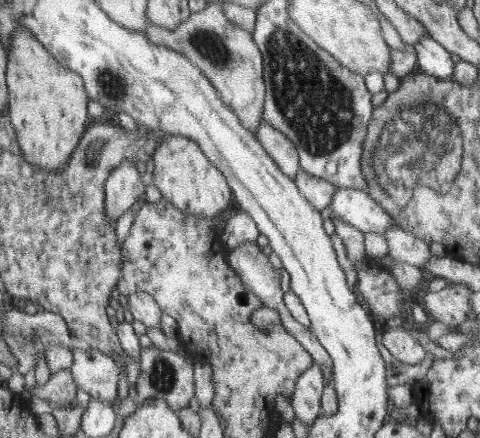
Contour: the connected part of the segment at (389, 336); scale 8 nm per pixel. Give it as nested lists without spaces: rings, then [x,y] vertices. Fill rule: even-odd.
[[[390,323],[383,329],[382,344],[391,352],[394,358],[406,364],[422,364],[424,350],[416,342],[416,336],[406,331],[402,323]]]

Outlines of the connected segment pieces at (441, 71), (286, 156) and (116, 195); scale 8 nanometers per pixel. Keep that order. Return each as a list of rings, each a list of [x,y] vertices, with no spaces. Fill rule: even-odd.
[[[426,36],[412,48],[416,53],[417,66],[422,70],[422,76],[448,79],[448,76],[452,76],[452,72],[455,72],[450,51],[435,39]]]
[[[266,121],[256,130],[255,136],[267,149],[267,153],[275,159],[279,169],[291,179],[295,179],[302,167],[299,165],[299,151],[291,139]]]
[[[132,160],[124,161],[107,176],[106,218],[117,222],[136,202],[146,202],[146,187]]]

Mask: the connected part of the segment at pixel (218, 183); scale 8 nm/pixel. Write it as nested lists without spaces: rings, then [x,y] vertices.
[[[166,134],[163,138],[160,138],[152,158],[155,166],[153,184],[159,188],[164,199],[179,207],[180,210],[186,211],[190,215],[214,217],[221,214],[224,208],[230,208],[228,204],[232,202],[232,192],[230,192],[230,188],[226,184],[223,172],[203,153],[203,149],[194,139]]]

